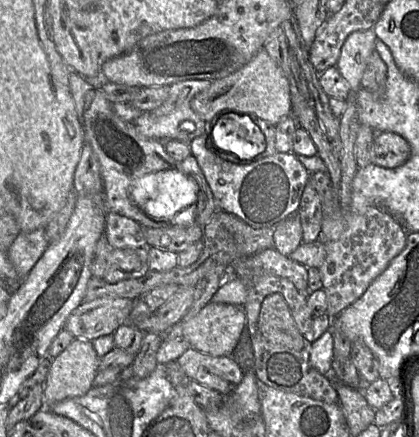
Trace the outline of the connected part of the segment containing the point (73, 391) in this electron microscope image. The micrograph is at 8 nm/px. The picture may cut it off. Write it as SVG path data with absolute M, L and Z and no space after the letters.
M75 339L52 359L44 384L44 409L65 399L85 395L100 371L100 359L93 343L82 339Z

